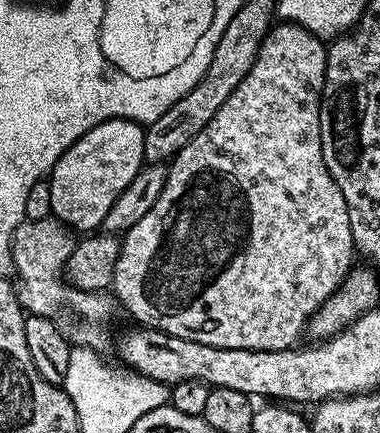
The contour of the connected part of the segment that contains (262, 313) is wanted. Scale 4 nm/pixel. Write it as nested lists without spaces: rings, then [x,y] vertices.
[[[277,22],[262,41],[250,73],[242,77],[242,85],[238,85],[238,89],[226,97],[226,105],[222,105],[222,109],[210,117],[207,125],[178,154],[172,156],[167,164],[168,176],[162,197],[154,201],[154,209],[150,209],[150,213],[146,213],[146,217],[142,217],[134,229],[123,232],[118,265],[112,278],[111,290],[119,306],[121,303],[136,318],[133,320],[137,324],[150,327],[153,331],[165,331],[167,335],[182,337],[186,341],[198,341],[202,345],[222,349],[286,351],[301,342],[300,334],[305,334],[312,314],[339,289],[353,266],[354,248],[346,197],[342,197],[322,157],[320,95],[324,91],[327,56],[328,49],[321,36],[310,33],[297,23]]]

